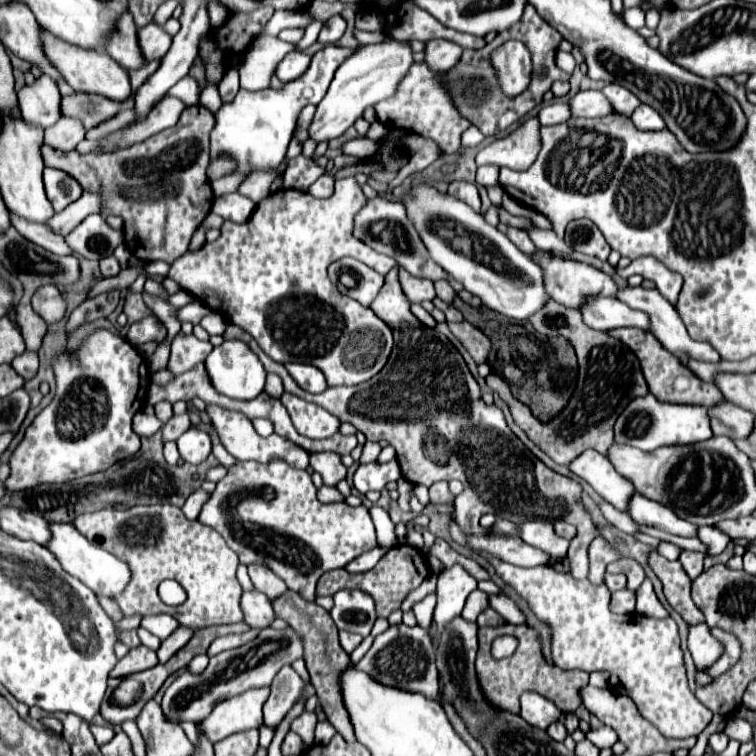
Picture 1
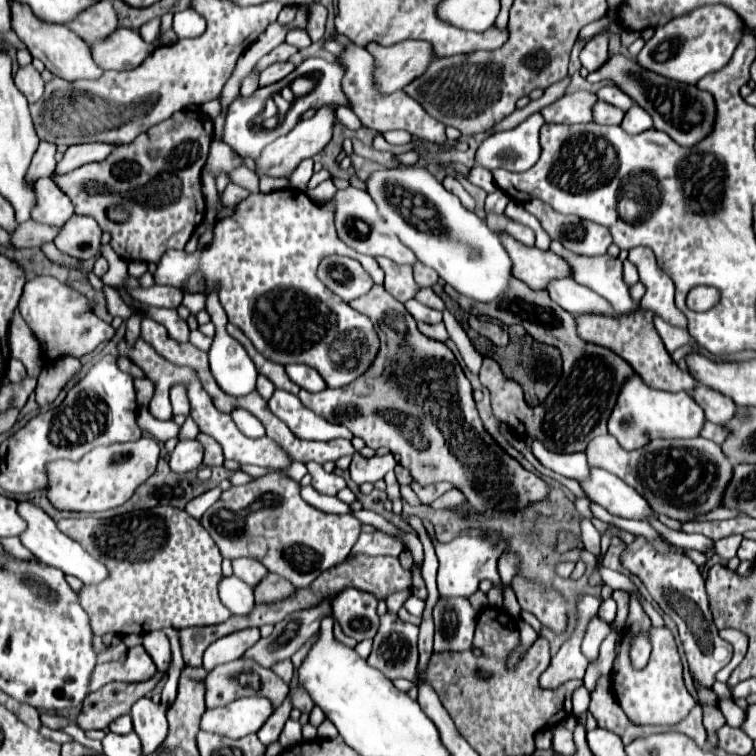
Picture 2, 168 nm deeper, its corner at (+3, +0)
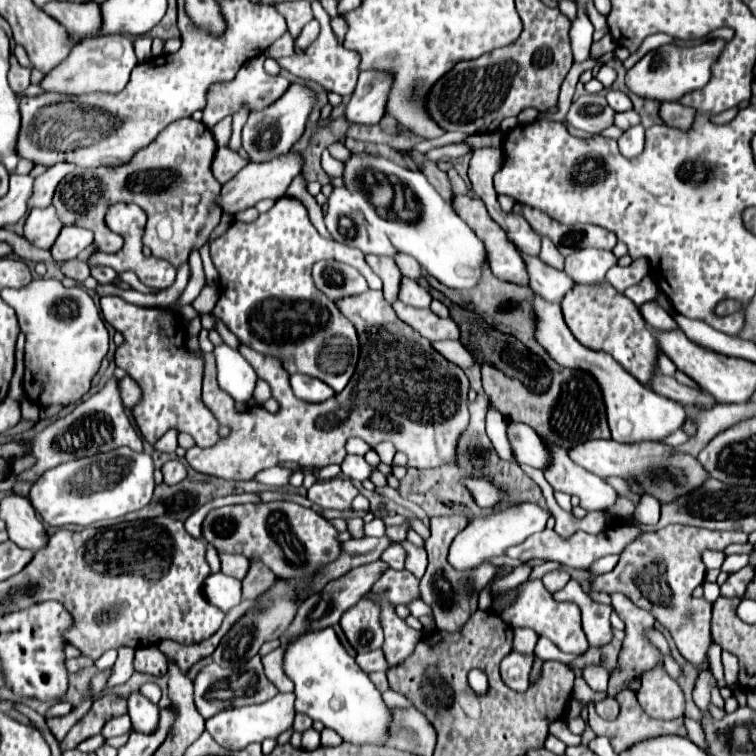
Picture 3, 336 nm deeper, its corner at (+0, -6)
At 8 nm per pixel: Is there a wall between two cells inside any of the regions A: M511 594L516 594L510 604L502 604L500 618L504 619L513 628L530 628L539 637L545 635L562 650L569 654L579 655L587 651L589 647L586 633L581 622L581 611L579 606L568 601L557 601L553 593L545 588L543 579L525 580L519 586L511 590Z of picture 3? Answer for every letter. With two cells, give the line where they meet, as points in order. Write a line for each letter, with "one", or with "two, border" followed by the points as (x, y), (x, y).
A: one

